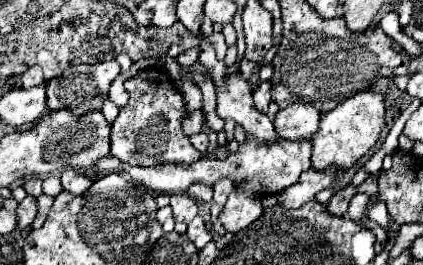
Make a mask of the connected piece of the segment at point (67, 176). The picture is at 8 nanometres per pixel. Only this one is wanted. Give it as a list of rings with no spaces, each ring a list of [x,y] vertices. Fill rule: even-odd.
[[[63,169],[61,183],[63,183],[65,191],[69,191],[73,195],[81,195],[81,193],[85,193],[93,185],[93,179],[87,177],[87,175],[83,175],[77,169]]]

